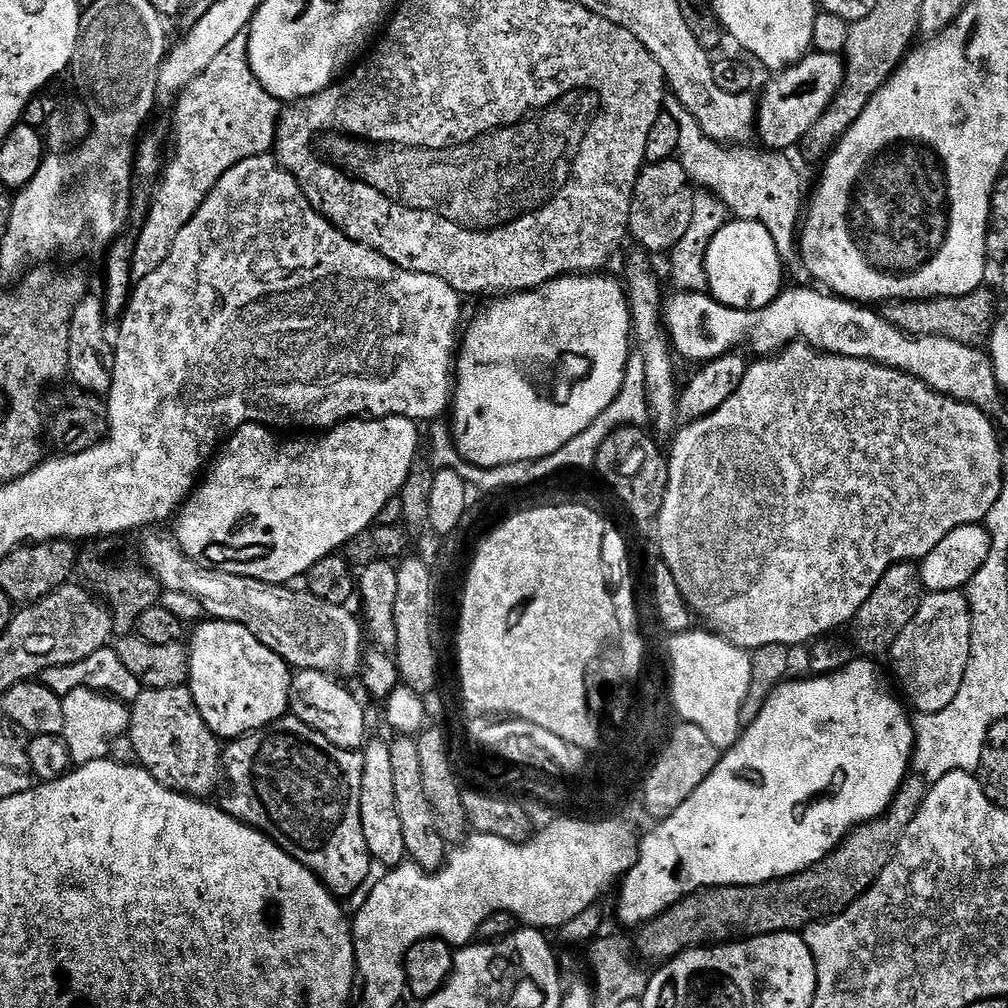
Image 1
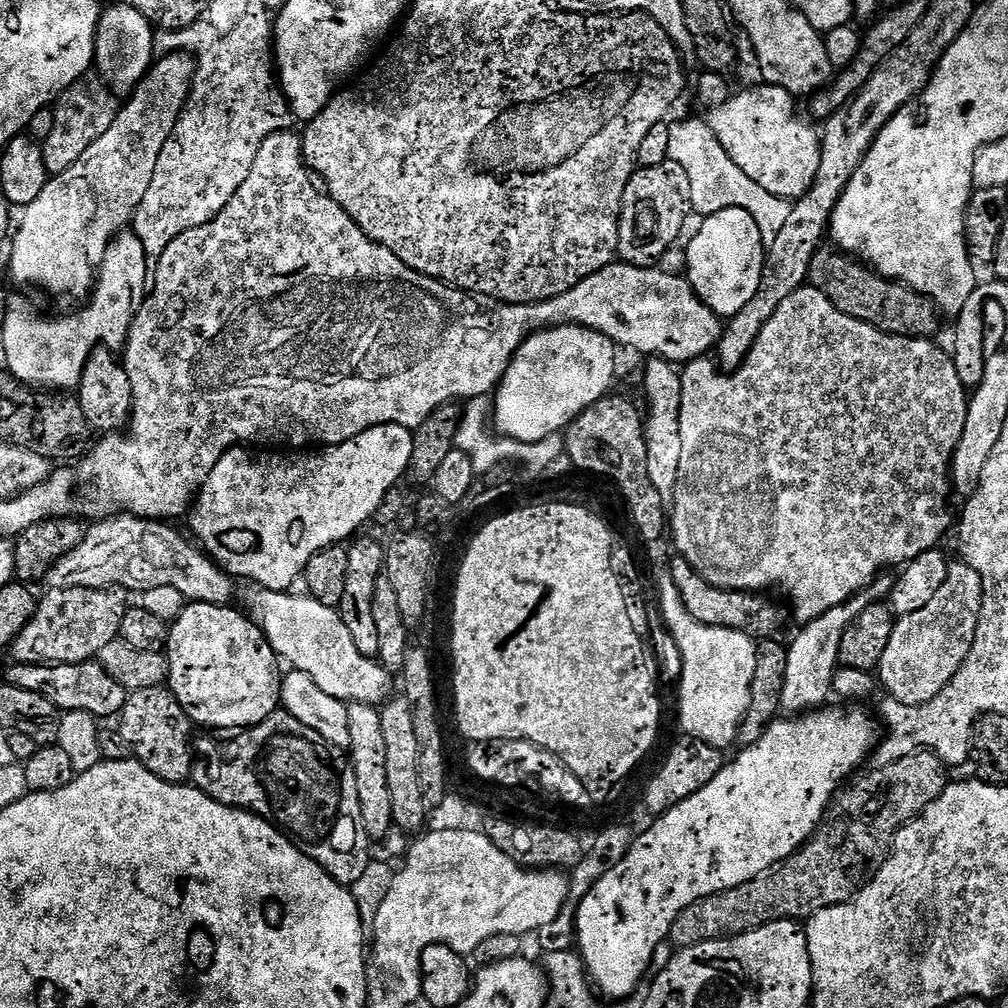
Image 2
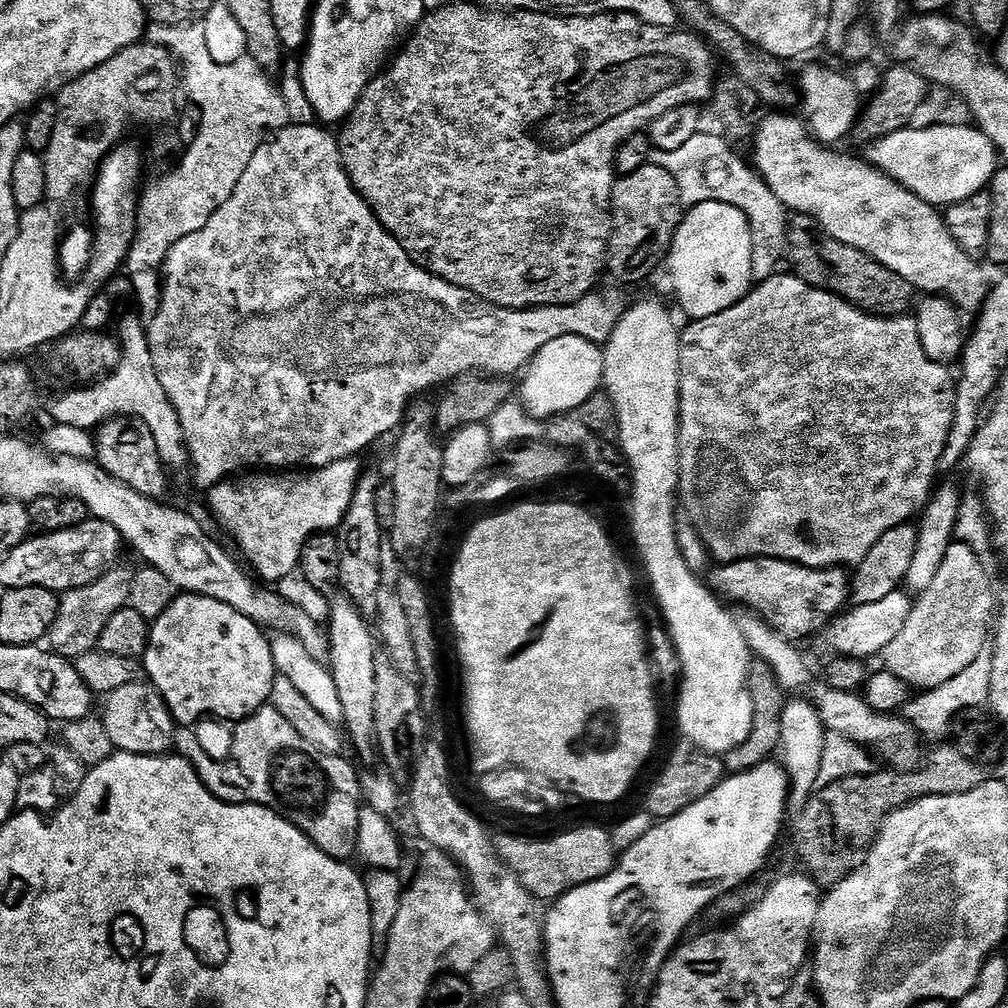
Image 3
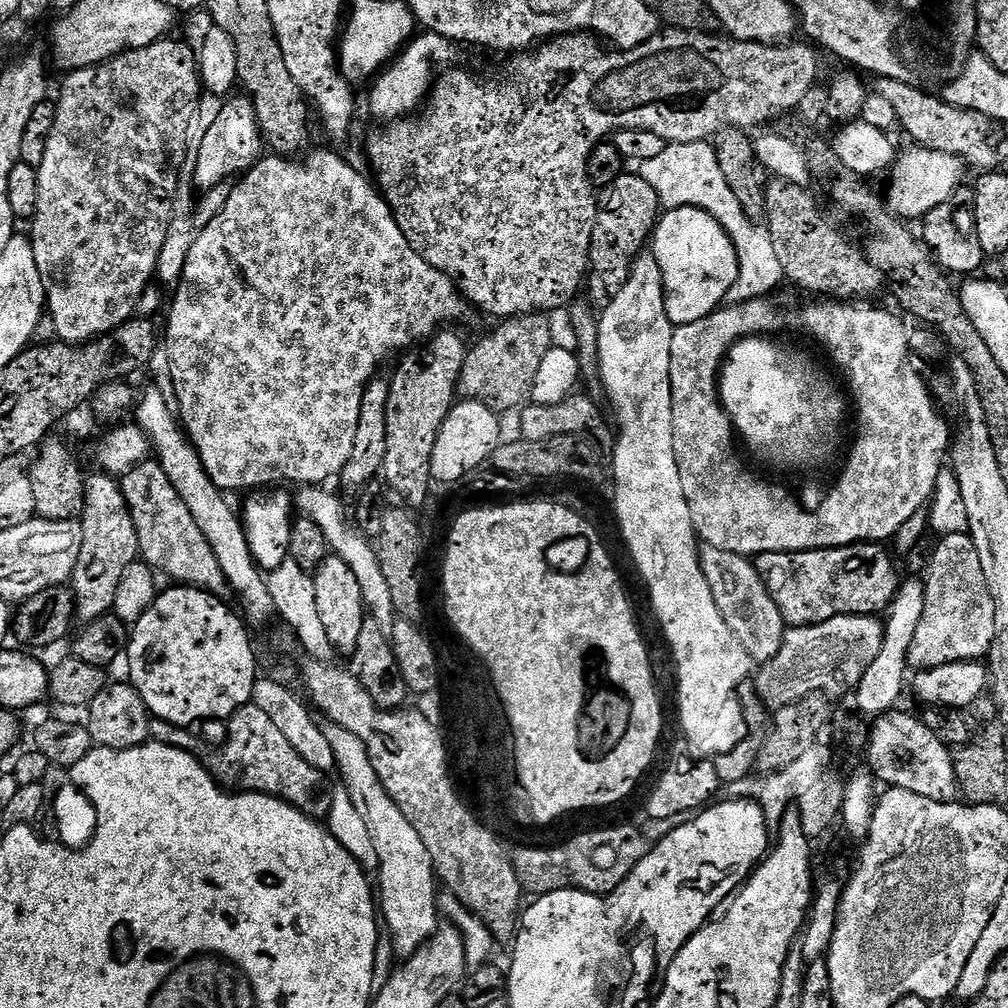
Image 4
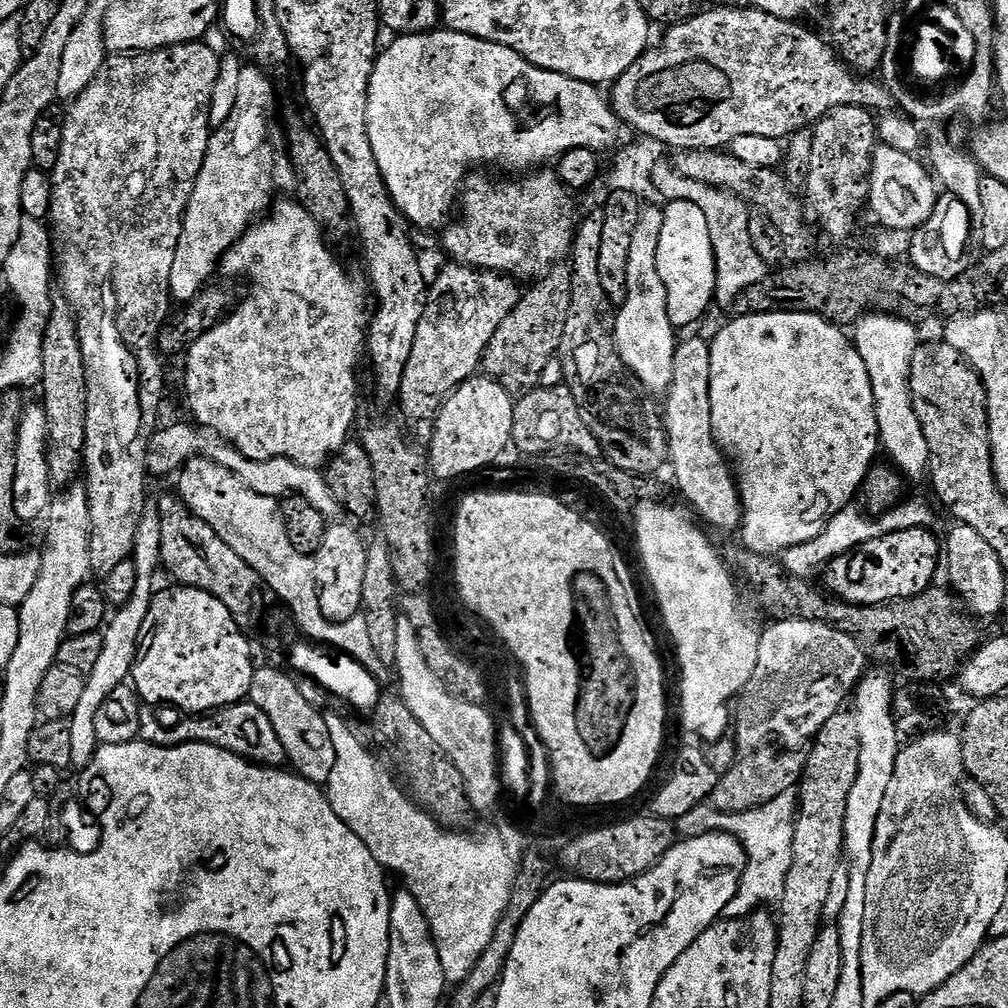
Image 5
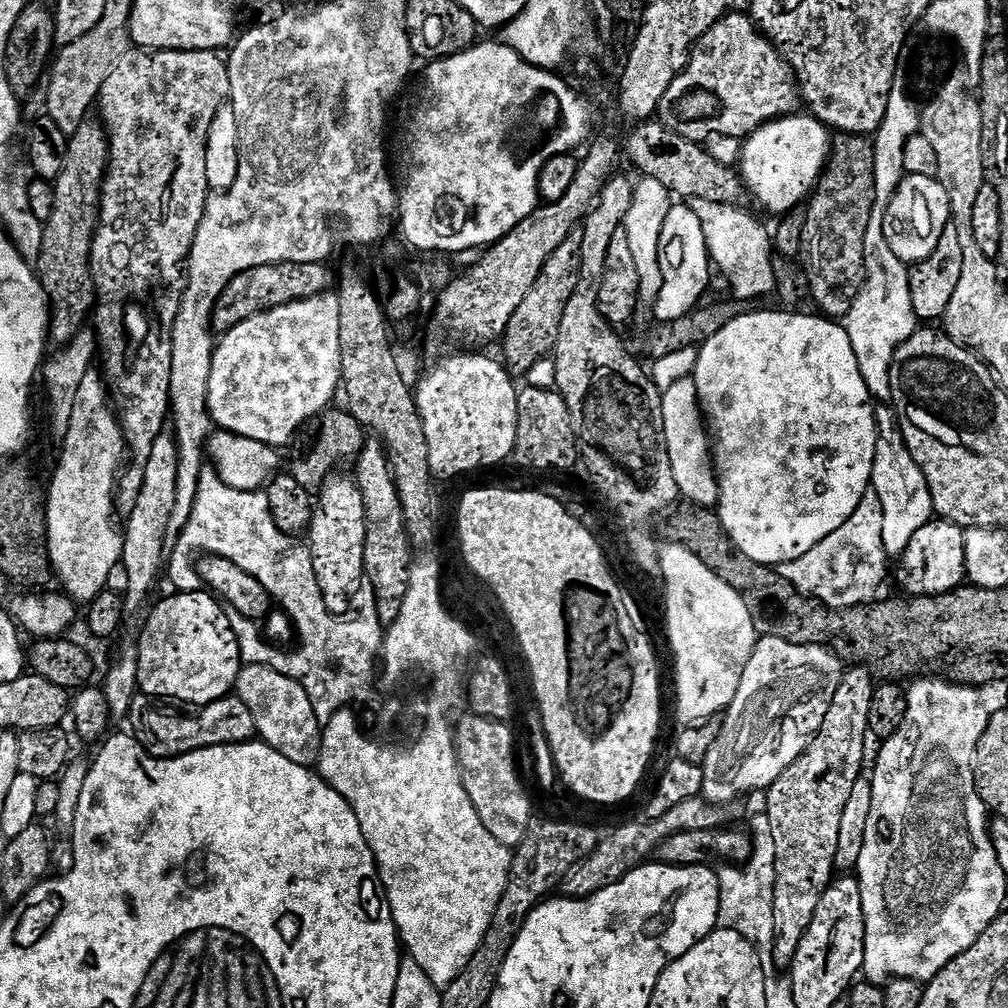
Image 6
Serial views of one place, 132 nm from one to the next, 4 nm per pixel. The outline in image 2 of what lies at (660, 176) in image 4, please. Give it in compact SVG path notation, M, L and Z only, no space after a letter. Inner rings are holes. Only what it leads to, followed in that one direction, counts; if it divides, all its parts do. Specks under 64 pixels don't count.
M707 121L672 122L669 128L671 132L668 157L678 162L689 175L693 211L701 217L706 217L713 216L718 210L744 209L758 223L765 247L773 245L779 231L786 226L787 219L790 218L793 203L778 198L777 195L767 194L758 182L751 181L735 166L734 160L726 154L722 144L714 138L714 132L710 130Z

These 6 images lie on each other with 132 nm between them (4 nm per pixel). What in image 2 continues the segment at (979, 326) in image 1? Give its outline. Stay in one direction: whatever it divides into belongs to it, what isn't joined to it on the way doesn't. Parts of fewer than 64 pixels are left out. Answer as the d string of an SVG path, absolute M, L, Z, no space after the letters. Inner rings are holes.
M822 246L810 262L808 279L811 287L822 290L837 310L850 318L866 322L891 336L935 337L938 309L927 296L898 280L887 280L851 254Z

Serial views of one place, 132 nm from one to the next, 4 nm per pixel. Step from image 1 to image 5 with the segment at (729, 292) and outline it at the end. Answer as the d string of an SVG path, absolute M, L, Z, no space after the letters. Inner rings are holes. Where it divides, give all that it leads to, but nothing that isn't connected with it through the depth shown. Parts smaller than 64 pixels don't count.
M669 199L663 205L664 221L662 222L661 238L658 239L657 270L662 285L668 295L669 321L676 330L688 328L696 324L704 316L708 307L712 308L716 299L716 262L711 246L710 230L702 210L692 200Z

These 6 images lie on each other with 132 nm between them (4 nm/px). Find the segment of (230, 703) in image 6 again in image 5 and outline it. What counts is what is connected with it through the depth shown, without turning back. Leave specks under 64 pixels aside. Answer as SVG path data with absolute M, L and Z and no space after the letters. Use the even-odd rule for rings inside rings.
M251 702L229 704L227 708L218 708L215 712L207 714L192 714L181 724L172 724L167 728L156 717L157 709L144 706L140 709L139 739L148 744L161 744L163 748L172 748L176 744L212 744L226 752L261 766L280 766L285 763L284 747L278 742L278 734L274 734L274 726L258 706Z

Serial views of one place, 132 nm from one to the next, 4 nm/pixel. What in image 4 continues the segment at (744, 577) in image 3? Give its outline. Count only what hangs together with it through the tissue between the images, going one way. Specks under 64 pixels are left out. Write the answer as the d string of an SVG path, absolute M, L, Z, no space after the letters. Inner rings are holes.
M861 542L859 544L847 544L841 548L809 548L806 552L764 552L761 556L755 557L754 563L766 590L769 591L770 598L774 600L774 604L781 612L787 627L809 628L815 624L827 625L828 621L833 620L835 616L876 616L887 609L895 598L896 592L900 589L902 576L896 573L896 564L892 561L893 553L891 551L888 553L884 548L887 547L880 542Z

